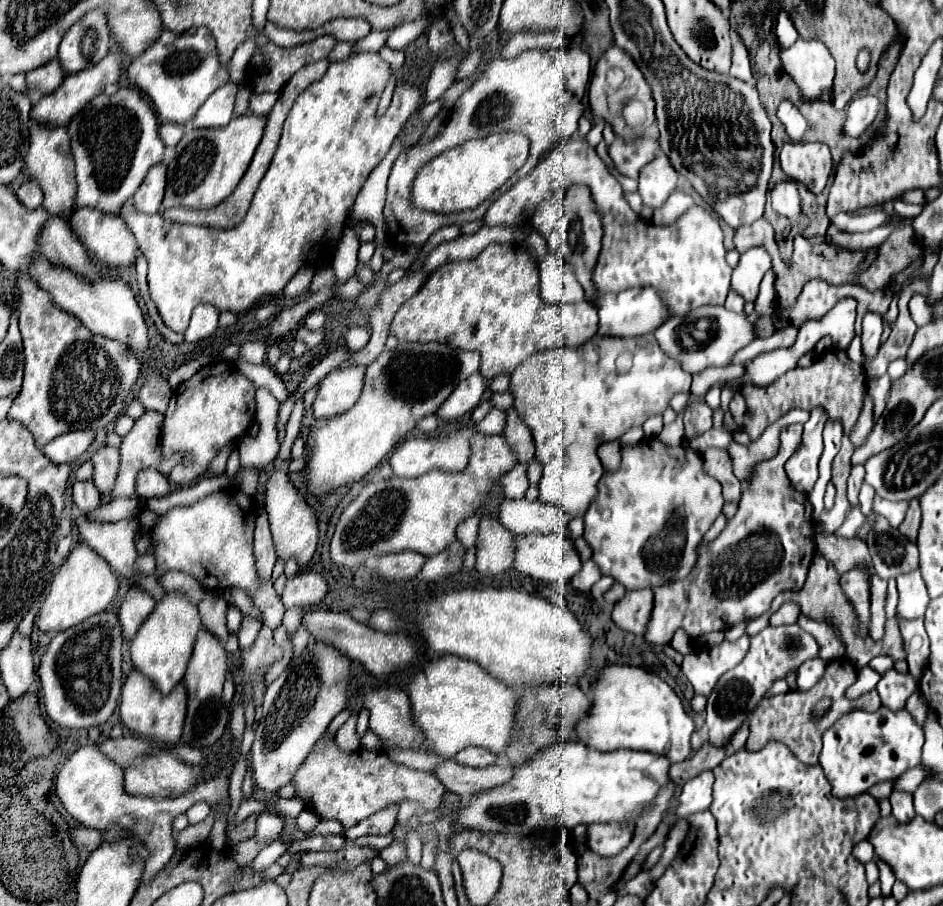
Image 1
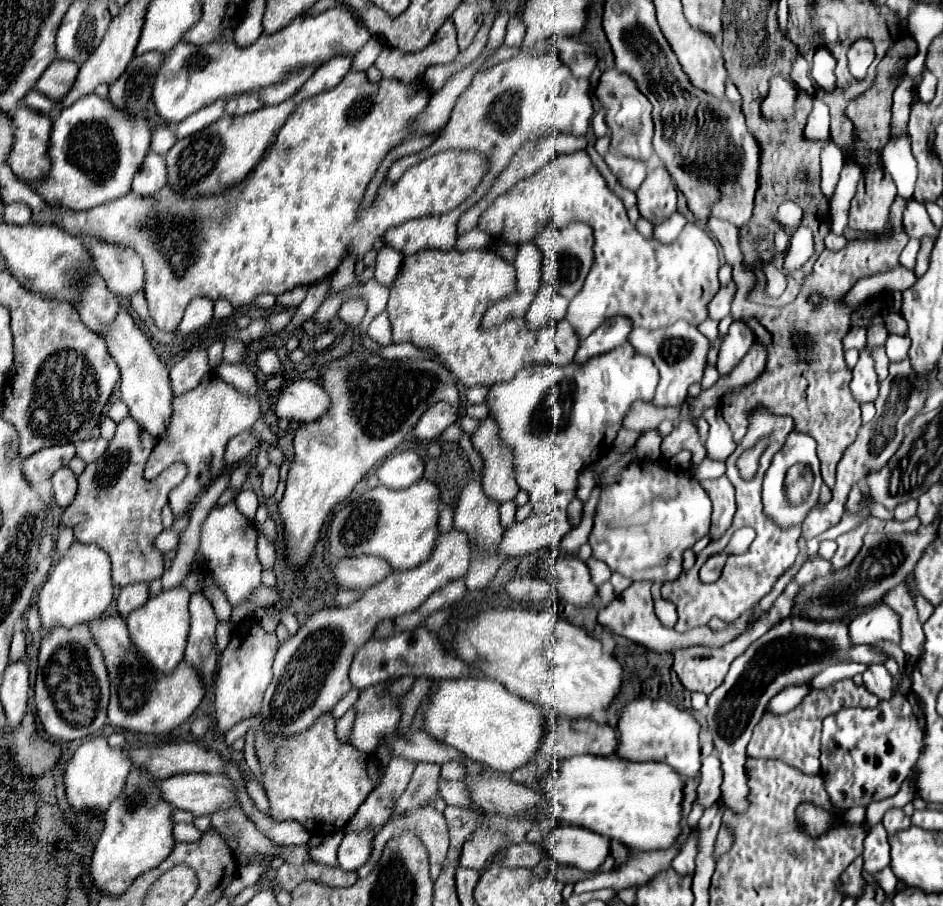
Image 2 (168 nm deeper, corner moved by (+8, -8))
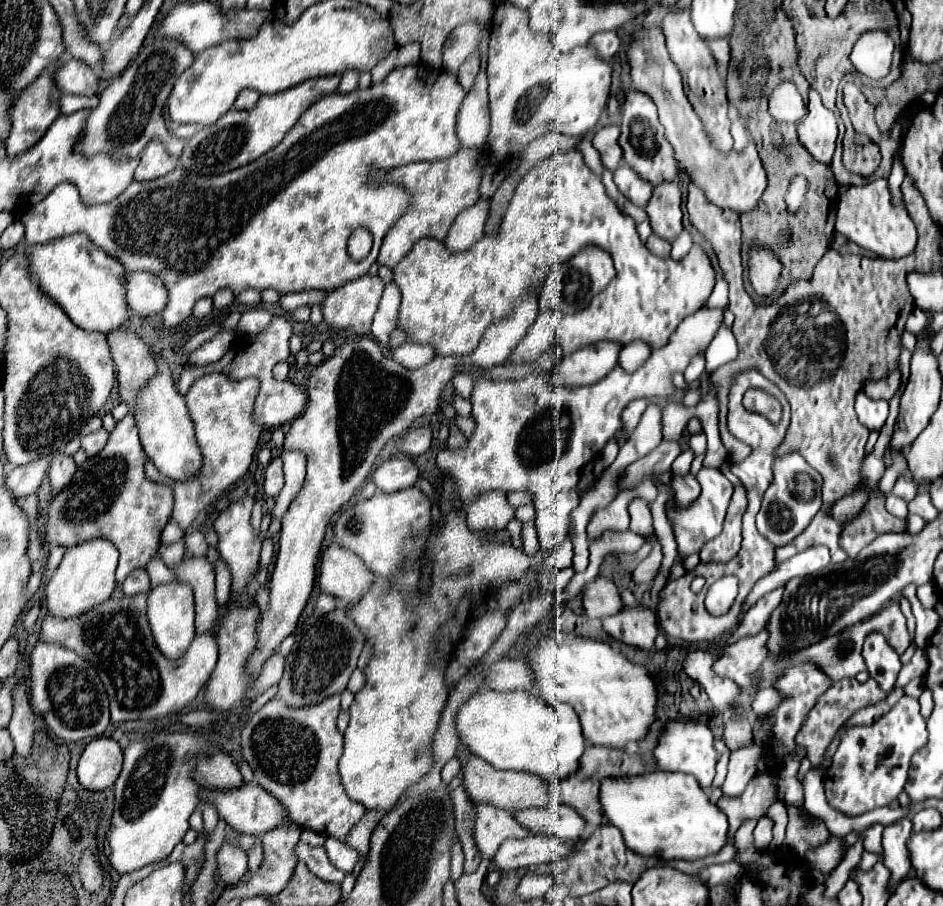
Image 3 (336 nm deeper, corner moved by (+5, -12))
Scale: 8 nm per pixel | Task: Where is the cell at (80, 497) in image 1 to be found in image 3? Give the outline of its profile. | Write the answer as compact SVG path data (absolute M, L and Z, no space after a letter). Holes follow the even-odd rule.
M57 451L53 457L53 463L51 463L51 471L49 471L49 481L51 481L53 493L61 493L71 483L71 477L75 475L75 471L77 471L77 465L75 465L73 457L67 457L61 451Z

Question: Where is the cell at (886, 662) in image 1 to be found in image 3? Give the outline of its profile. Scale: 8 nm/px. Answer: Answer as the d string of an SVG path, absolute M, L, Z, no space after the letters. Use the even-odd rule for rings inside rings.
M771 687L771 689L761 689L757 695L755 695L755 701L751 703L753 705L753 711L757 715L765 713L765 711L773 711L775 707L779 707L779 703L783 703L781 695Z

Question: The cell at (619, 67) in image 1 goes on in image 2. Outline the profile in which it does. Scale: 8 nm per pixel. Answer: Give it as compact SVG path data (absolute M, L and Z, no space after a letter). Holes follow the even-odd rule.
M608 69L600 77L596 95L608 107L606 123L612 129L612 149L616 149L626 157L648 161L652 155L652 135L654 135L654 123L650 115L652 105L648 97L636 87L636 81L624 73L618 73L616 69Z

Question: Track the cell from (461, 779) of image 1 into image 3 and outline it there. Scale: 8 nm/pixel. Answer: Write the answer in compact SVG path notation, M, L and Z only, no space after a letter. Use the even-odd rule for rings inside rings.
M555 803L549 807L519 809L513 813L517 823L529 829L533 835L555 835L563 841L577 843L581 839L585 821L575 809L565 803Z

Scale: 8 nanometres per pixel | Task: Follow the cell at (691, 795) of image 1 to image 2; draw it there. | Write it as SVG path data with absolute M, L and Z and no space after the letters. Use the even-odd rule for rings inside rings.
M712 753L702 761L700 769L700 785L698 785L698 803L704 807L710 807L714 801L720 799L720 781L722 781L722 769L720 759Z

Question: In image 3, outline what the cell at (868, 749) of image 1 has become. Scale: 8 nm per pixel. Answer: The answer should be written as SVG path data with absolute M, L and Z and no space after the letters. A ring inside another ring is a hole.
M905 695L899 703L871 725L849 725L827 769L823 783L825 795L833 809L845 815L863 815L871 809L885 807L899 797L907 783L911 757L927 743L925 719L919 713L919 701Z

